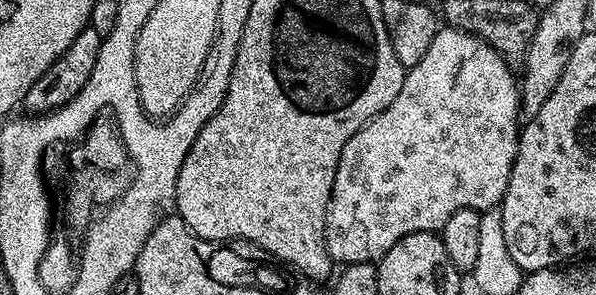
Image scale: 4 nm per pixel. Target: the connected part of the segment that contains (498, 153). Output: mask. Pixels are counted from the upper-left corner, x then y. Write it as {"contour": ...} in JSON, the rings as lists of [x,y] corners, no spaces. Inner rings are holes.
{"contour":[[[438,29],[420,64],[407,69],[406,79],[396,100],[392,100],[392,104],[388,104],[388,108],[384,108],[384,112],[377,114],[367,126],[360,128],[360,132],[356,132],[356,136],[352,136],[348,144],[344,144],[344,152],[340,152],[340,164],[336,168],[336,180],[330,193],[330,206],[326,210],[326,247],[331,259],[338,264],[377,263],[378,259],[386,255],[388,248],[392,248],[392,244],[396,244],[404,236],[441,231],[448,216],[452,216],[452,212],[460,208],[472,208],[479,212],[495,209],[508,188],[512,164],[518,151],[519,133],[520,86],[516,81],[515,71],[492,49],[489,42],[480,40],[474,34],[466,34],[462,30]]]}

